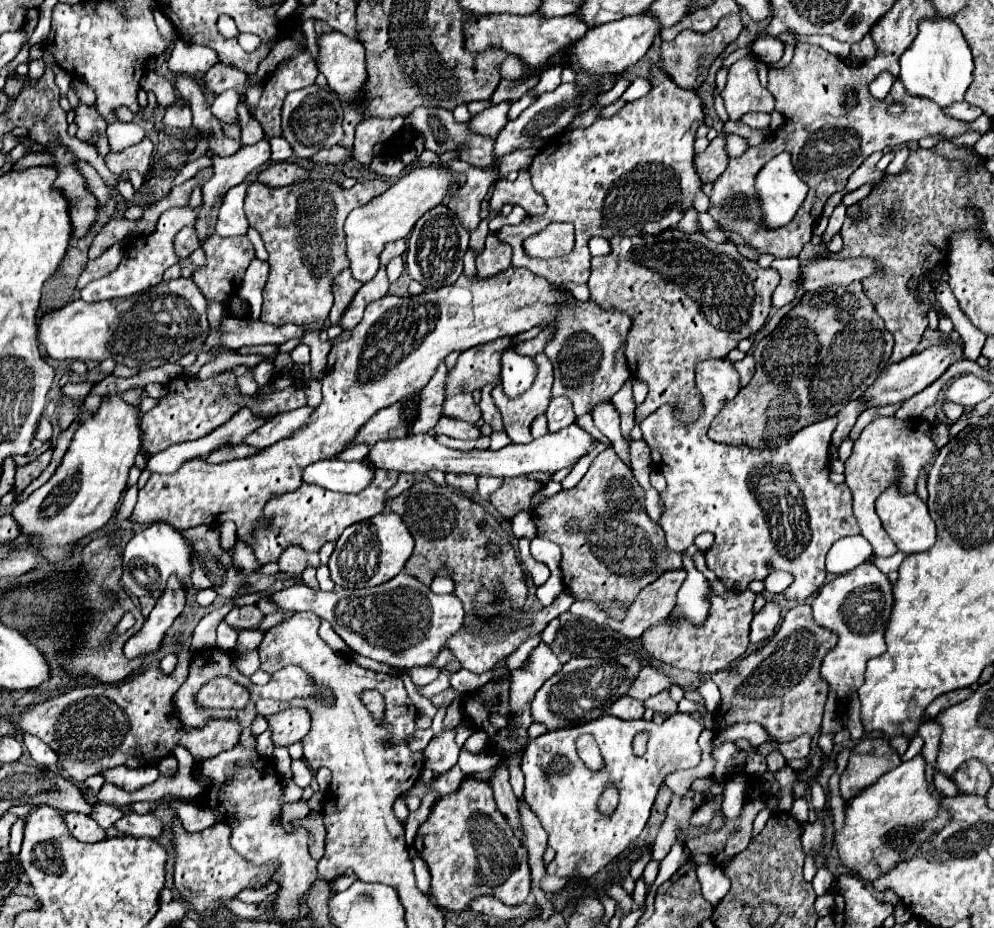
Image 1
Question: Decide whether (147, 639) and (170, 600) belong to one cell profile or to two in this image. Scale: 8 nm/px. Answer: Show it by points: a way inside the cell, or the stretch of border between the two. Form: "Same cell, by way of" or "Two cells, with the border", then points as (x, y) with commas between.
Same cell, by way of (160, 628)

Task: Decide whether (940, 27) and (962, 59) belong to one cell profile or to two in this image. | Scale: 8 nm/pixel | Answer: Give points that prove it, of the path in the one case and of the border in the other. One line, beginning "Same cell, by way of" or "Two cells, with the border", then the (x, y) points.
Same cell, by way of (944, 42)

